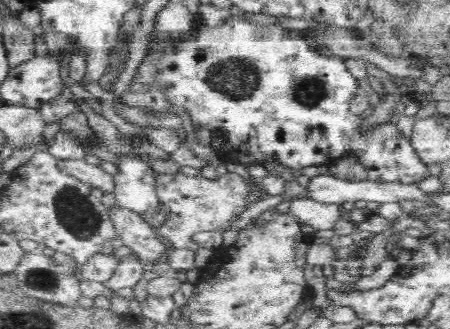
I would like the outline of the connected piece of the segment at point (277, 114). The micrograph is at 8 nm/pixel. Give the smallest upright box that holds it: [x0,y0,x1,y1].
[143,16,431,186]

